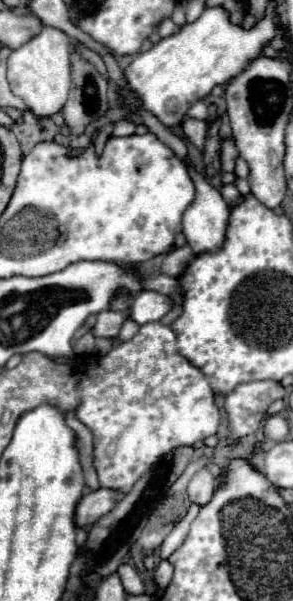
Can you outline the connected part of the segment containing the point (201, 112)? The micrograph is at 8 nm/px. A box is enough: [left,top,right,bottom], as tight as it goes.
[184,100,208,120]

